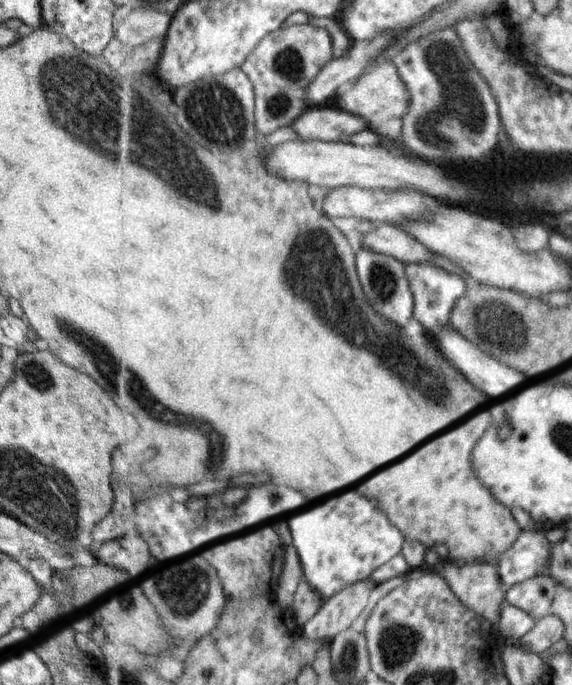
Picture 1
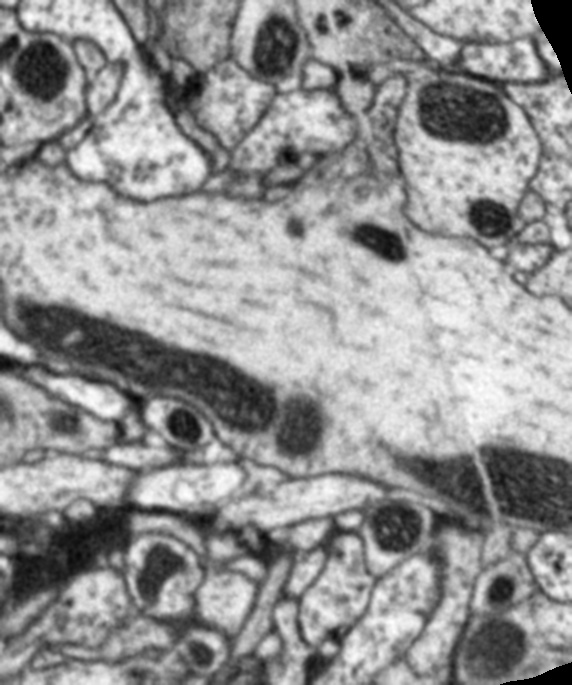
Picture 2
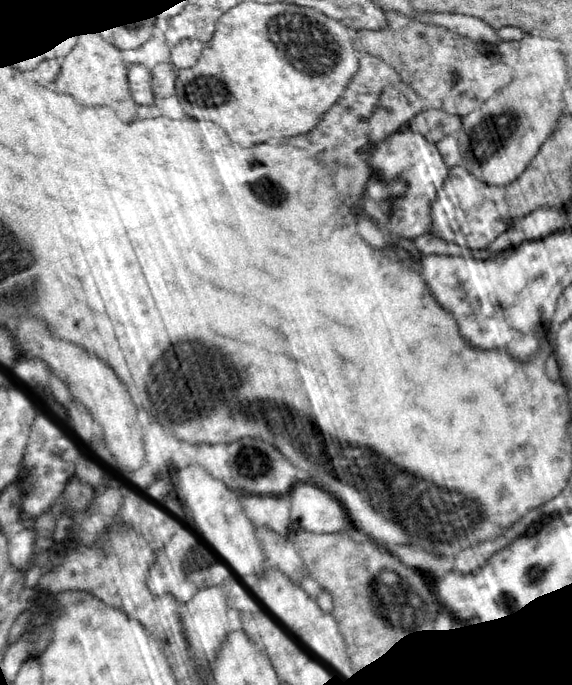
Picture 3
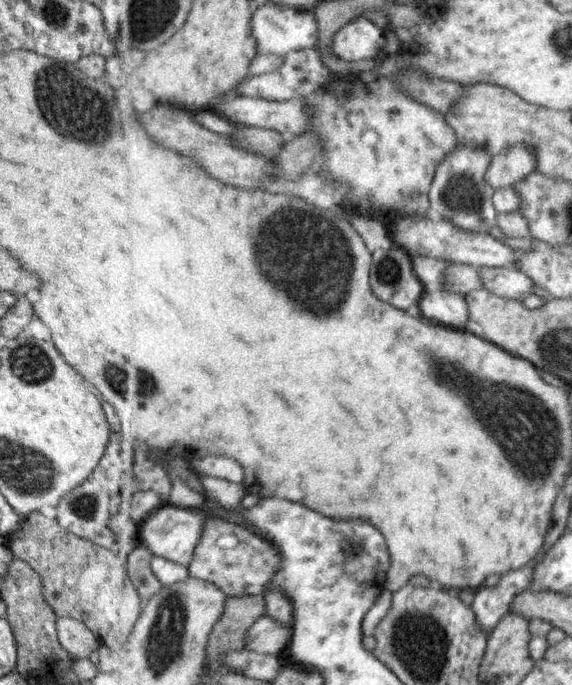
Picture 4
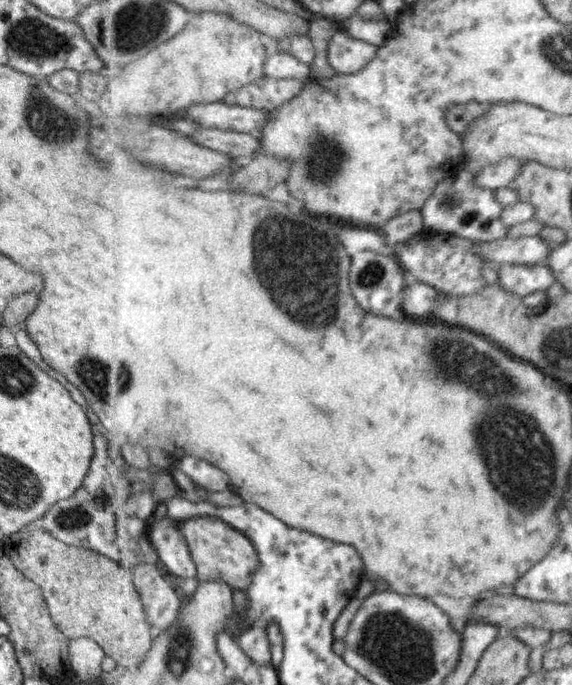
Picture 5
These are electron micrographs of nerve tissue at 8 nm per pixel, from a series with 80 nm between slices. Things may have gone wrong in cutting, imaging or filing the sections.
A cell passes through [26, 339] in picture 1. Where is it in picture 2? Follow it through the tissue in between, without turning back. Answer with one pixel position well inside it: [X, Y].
[529, 257]

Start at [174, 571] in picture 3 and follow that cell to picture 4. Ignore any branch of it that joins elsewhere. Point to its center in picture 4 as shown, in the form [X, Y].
[461, 193]

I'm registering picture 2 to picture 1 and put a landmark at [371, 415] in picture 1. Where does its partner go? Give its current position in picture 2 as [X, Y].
[159, 304]

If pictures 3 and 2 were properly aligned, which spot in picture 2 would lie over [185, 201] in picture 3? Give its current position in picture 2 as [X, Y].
[428, 303]

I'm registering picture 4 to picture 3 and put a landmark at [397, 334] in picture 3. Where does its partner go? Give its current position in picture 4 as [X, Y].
[332, 445]

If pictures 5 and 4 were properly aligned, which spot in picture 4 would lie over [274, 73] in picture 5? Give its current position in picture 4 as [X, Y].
[281, 66]

